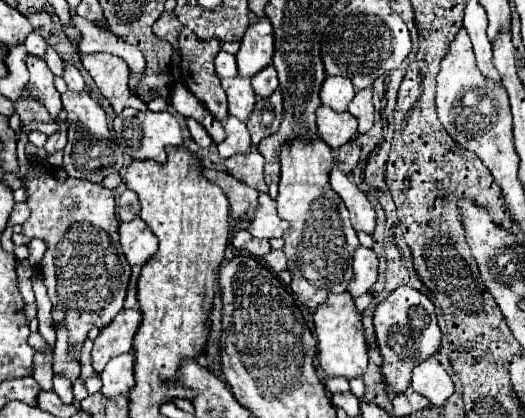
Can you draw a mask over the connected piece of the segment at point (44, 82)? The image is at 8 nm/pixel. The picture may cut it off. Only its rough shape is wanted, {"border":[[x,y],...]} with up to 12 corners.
{"border":[[28,55],[26,89],[52,117],[62,111],[46,61]]}

